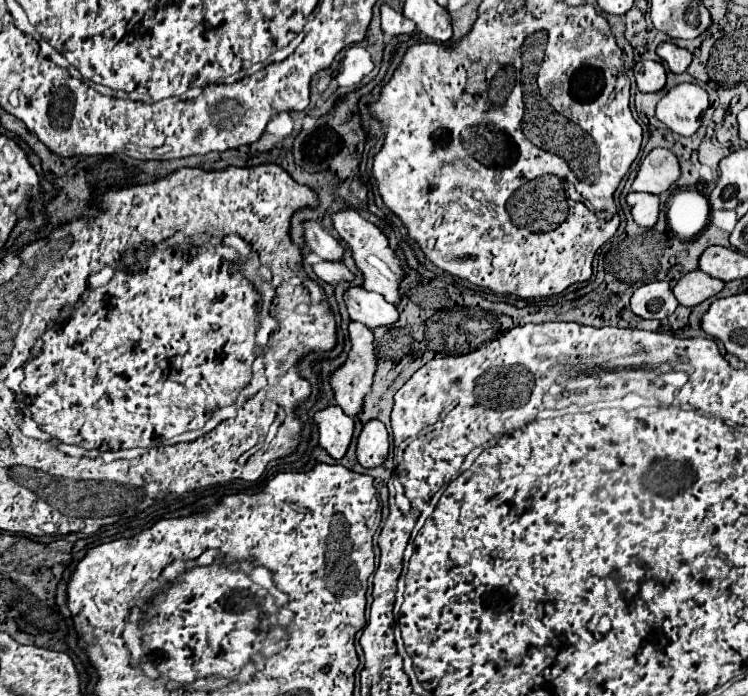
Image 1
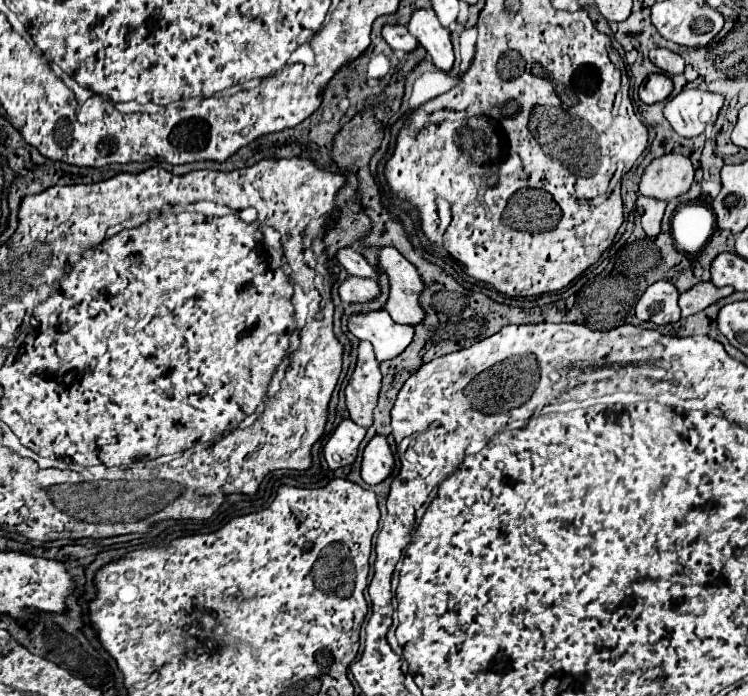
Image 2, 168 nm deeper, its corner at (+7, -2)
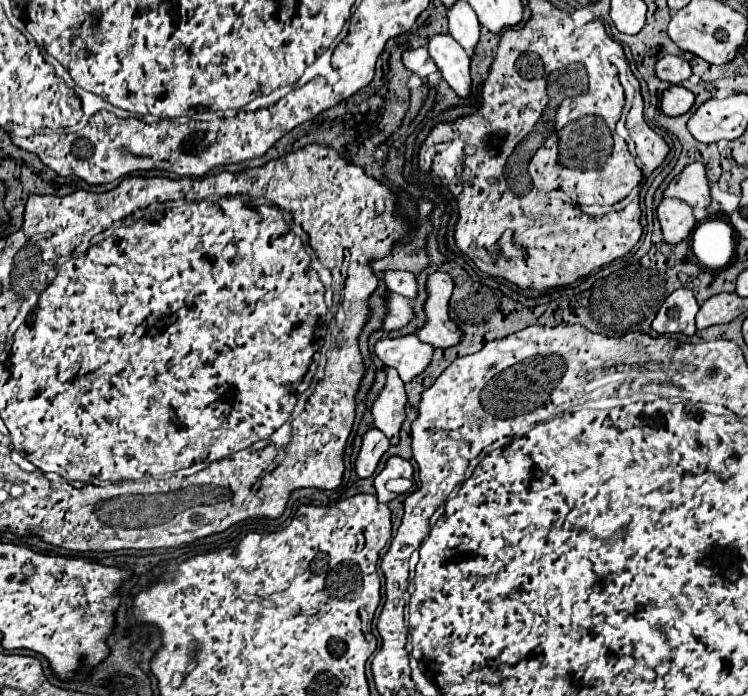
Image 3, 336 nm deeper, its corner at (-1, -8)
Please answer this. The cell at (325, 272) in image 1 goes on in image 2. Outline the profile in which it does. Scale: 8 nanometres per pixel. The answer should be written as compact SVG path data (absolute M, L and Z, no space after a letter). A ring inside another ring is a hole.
M352 276L348 278L342 286L340 286L340 298L346 304L364 304L364 302L372 302L380 296L380 286L376 280L370 278L358 278Z

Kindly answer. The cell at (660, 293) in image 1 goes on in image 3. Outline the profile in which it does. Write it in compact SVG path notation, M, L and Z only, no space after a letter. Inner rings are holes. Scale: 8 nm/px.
M678 288L662 302L652 322L652 328L660 334L680 332L680 334L692 336L696 332L696 326L694 326L696 312L698 312L698 302L692 290Z

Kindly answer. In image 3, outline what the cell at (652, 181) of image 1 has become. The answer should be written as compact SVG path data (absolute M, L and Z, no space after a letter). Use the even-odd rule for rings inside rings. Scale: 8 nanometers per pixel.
M700 162L688 164L664 190L664 198L678 198L692 208L706 208L710 204L710 188L706 170Z

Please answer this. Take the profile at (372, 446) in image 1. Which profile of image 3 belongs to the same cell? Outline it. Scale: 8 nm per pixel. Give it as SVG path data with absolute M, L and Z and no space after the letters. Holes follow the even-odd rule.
M390 456L386 460L386 466L384 470L374 478L374 486L376 486L376 496L380 502L390 502L392 498L396 498L394 492L386 490L386 482L390 478L412 478L414 470L412 470L412 464L406 462L404 458L400 456Z

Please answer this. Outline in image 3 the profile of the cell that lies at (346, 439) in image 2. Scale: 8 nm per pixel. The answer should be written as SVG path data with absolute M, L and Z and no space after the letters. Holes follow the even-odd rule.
M370 428L362 436L362 446L360 446L360 452L356 458L356 474L360 478L372 476L372 472L376 470L376 466L380 462L380 456L386 452L388 446L390 446L388 438L380 430Z

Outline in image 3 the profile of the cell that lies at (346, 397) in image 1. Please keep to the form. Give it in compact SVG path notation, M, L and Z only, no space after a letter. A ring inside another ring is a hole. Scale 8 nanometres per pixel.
M386 368L386 386L378 392L376 400L370 406L374 426L382 430L394 444L398 442L398 430L404 422L404 404L406 404L406 392L404 382L400 380L398 372L394 368Z

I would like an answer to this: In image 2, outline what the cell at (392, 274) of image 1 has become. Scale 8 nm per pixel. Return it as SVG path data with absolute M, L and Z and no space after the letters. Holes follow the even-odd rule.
M382 248L378 268L390 278L390 298L386 310L392 320L408 326L420 324L426 316L420 304L424 282L416 266L408 262L396 248Z

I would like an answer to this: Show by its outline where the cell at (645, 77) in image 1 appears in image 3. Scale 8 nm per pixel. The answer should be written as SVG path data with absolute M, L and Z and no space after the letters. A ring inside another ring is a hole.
M670 86L668 90L662 92L660 108L668 116L680 116L688 112L692 104L694 104L694 94L684 86Z

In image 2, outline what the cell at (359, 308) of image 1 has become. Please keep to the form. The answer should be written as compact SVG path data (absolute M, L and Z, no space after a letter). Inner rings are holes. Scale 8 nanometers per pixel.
M386 310L352 316L348 330L358 340L368 340L374 346L378 362L396 358L414 340L414 328L396 324Z

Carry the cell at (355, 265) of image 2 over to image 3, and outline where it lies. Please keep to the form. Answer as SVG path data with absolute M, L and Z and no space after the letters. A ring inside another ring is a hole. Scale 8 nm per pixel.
M384 270L380 272L382 282L386 284L388 290L402 294L406 298L416 296L416 278L412 272L402 272L402 270Z

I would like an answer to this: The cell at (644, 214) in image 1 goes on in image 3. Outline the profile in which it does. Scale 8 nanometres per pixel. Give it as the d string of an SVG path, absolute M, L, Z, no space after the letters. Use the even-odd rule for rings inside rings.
M664 198L658 204L656 214L664 242L668 244L678 244L680 240L684 240L696 224L696 218L692 216L692 208L676 198Z

